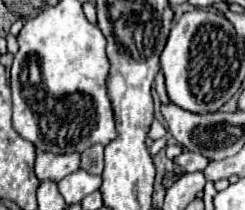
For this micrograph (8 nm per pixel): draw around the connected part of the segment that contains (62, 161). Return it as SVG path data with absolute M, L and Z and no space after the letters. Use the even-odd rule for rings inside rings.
M38 152L36 156L36 176L40 180L62 180L70 172L80 168L80 154L70 152L70 154L52 154L52 152Z

